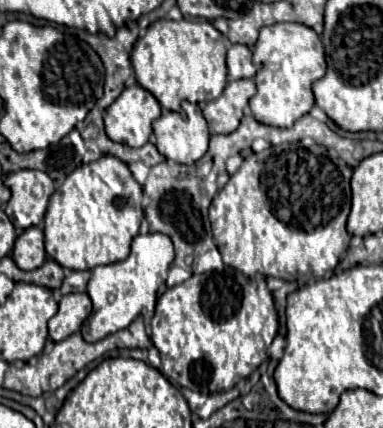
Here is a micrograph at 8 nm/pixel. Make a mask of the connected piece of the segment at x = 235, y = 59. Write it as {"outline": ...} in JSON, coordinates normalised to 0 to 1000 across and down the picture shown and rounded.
{"outline":[[[606,103],[595,112],[595,187],[658,182],[668,173],[668,154],[658,150],[658,121],[637,103]]]}

